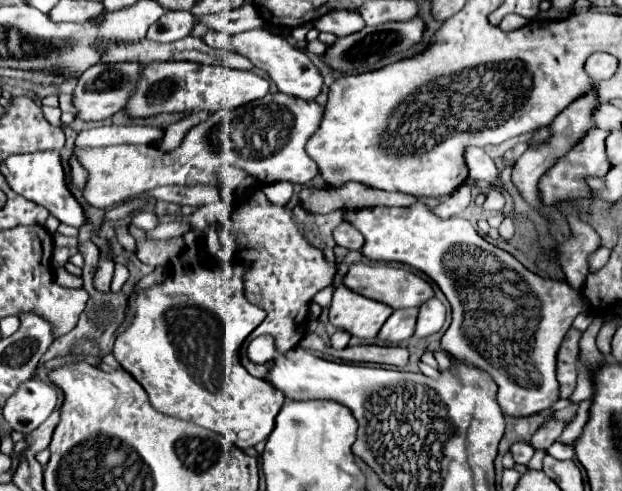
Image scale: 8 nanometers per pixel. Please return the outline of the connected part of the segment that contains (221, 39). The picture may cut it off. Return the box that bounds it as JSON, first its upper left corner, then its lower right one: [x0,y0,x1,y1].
[203,30,233,48]

